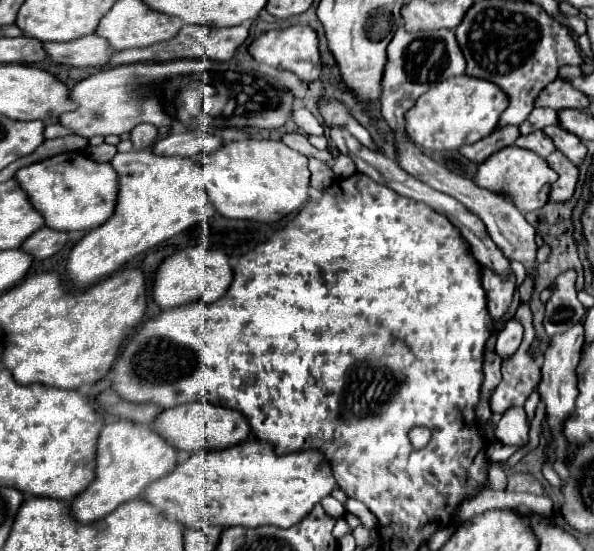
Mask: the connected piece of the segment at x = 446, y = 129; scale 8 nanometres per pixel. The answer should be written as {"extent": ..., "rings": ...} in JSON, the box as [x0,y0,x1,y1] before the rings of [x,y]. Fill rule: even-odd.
{"extent":[406,75,506,151],"rings":[[[468,75],[450,77],[438,83],[428,93],[422,93],[410,113],[406,113],[406,133],[410,139],[430,151],[454,151],[462,145],[472,145],[490,135],[498,123],[498,117],[506,109],[506,93],[490,81],[474,79]]]}

